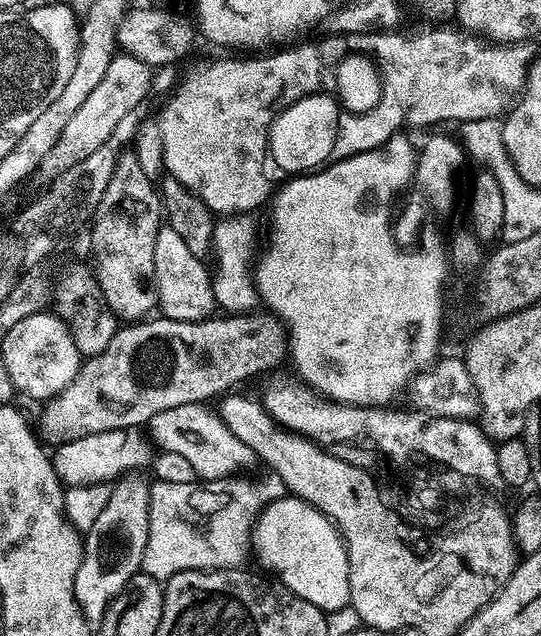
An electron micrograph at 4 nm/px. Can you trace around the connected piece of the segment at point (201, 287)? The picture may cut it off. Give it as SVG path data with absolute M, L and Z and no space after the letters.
M161 226L154 246L154 282L156 284L157 308L161 316L179 322L196 322L213 316L217 308L214 299L211 272L200 257L194 255L173 228Z

